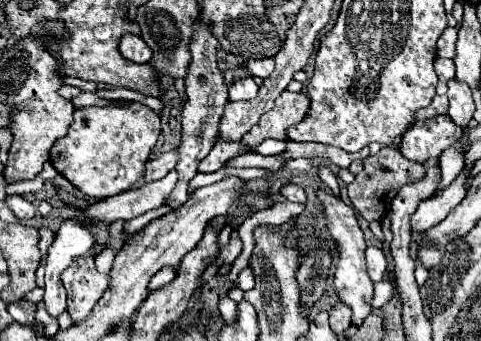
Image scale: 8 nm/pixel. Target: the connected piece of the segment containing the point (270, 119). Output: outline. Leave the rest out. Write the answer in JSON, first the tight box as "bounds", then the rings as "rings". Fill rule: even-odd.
{"bounds":[241,92,309,152],"rings":[[[281,92],[273,110],[265,112],[259,124],[241,138],[245,152],[255,152],[255,146],[259,146],[267,138],[287,140],[287,130],[303,120],[305,110],[309,110],[309,100],[303,92]]]}

